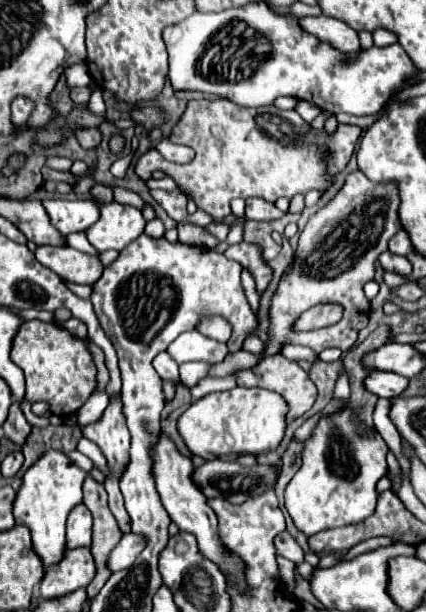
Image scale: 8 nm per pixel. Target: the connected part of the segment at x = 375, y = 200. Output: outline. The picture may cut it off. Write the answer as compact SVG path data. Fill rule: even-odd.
M352 172L344 188L322 210L318 210L300 234L298 250L292 266L284 272L276 296L272 298L272 340L266 344L266 356L282 350L284 344L302 344L320 354L326 348L348 350L358 340L358 332L368 324L370 302L364 296L364 284L374 280L376 262L388 250L388 240L402 228L398 220L398 188L394 182L370 182L362 172ZM338 302L344 306L344 316L338 324L296 332L294 322L302 312L316 304Z

